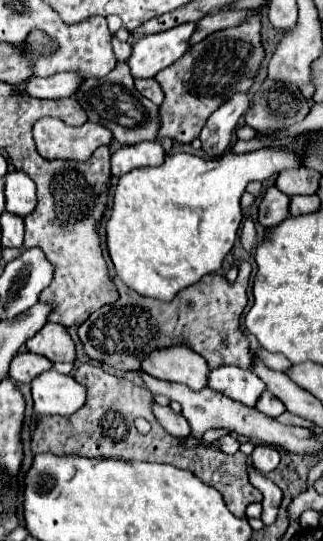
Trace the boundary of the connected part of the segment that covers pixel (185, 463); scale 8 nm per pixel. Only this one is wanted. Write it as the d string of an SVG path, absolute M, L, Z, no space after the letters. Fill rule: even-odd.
M82 364L74 372L74 378L88 390L86 404L80 410L76 410L72 416L42 416L36 422L30 442L34 454L52 452L56 456L78 454L86 458L118 458L118 460L146 460L146 462L174 464L176 468L190 470L202 482L216 488L222 494L228 510L238 518L246 518L248 504L262 502L262 494L248 482L248 456L242 454L240 450L236 454L224 454L222 450L212 446L186 448L184 438L170 436L156 422L150 410L152 394L146 388L138 388L126 378L112 376L100 366ZM136 418L146 418L152 424L152 430L146 436L142 436L136 430L134 426Z

